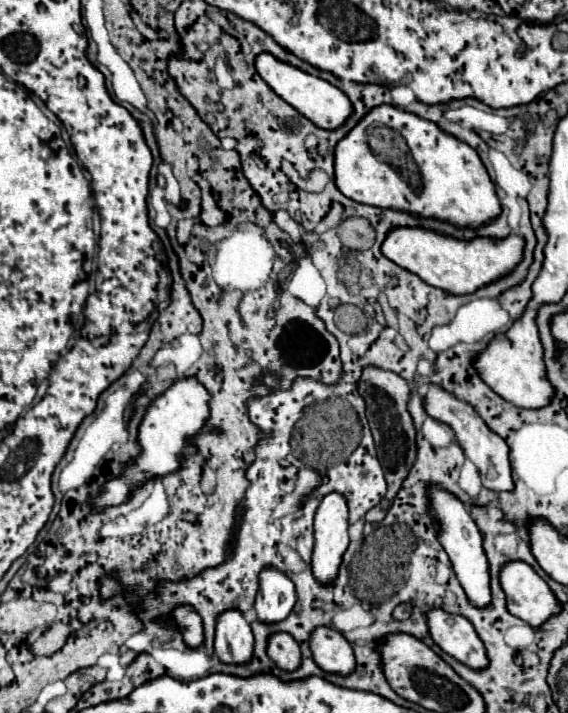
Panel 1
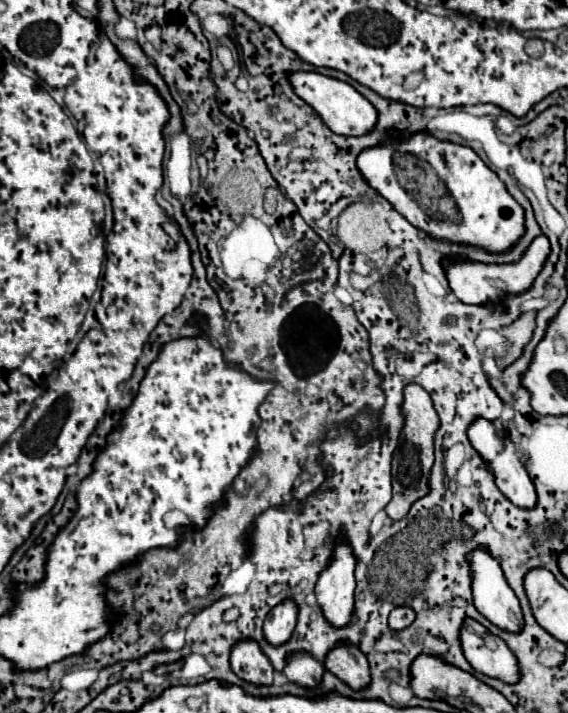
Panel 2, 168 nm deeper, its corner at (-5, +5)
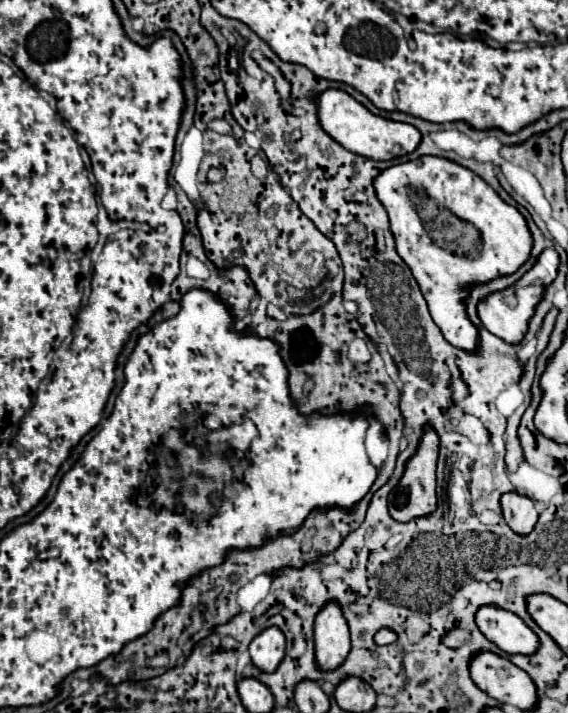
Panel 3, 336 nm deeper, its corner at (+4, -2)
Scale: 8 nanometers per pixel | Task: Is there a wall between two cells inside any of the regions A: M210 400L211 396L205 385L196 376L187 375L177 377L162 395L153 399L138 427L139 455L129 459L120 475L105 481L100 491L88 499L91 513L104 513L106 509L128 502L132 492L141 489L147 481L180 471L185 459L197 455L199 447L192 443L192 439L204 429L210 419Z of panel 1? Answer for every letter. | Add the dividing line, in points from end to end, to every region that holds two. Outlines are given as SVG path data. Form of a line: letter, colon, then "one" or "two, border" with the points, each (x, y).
A: one

